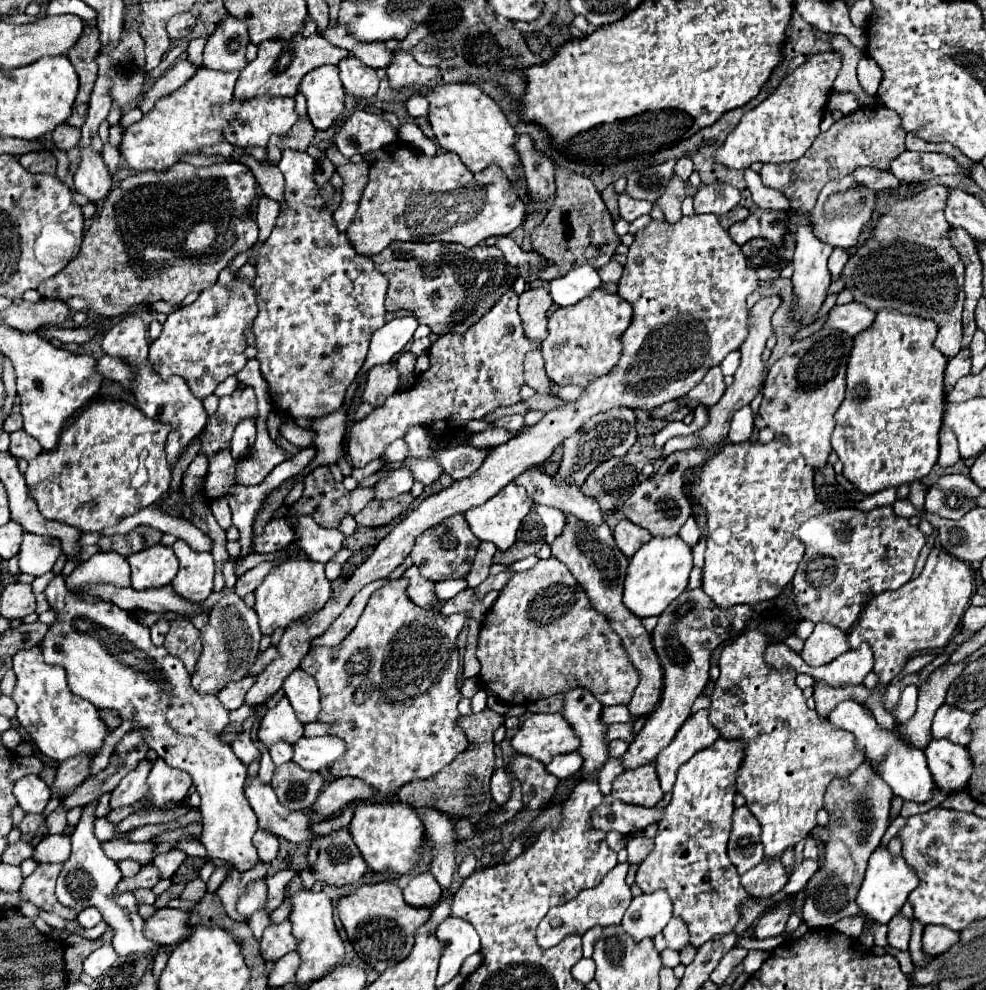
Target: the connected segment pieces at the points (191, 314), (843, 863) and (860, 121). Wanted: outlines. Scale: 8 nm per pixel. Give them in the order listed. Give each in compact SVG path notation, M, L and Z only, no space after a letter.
M234 280L232 288L222 288L214 284L212 288L200 292L200 296L188 304L178 308L164 322L162 334L150 344L150 364L162 376L168 378L178 374L186 380L192 394L198 400L204 400L214 392L214 388L228 376L234 376L244 368L246 356L246 338L244 330L256 318L256 294L252 282Z
M862 762L850 776L836 776L828 784L824 810L830 814L830 822L826 824L828 840L822 844L824 864L808 880L802 904L802 918L810 928L832 926L840 918L860 914L854 898L860 888L860 880L864 880L868 858L878 848L890 824L890 800L892 790L880 780L880 776L876 776L868 762Z
M864 106L834 122L830 130L822 132L800 160L786 164L764 164L760 178L764 186L774 188L788 198L790 212L808 214L812 212L820 190L828 182L842 180L858 166L888 170L888 162L906 150L904 138L906 132L900 128L900 118L896 116L896 112L884 106Z

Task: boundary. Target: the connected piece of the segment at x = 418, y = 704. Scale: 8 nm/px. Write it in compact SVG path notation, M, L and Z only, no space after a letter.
M406 576L388 580L386 586L370 596L356 628L338 646L312 648L300 662L300 668L316 678L322 694L322 712L318 720L334 724L330 734L344 738L348 744L348 752L332 764L330 772L336 778L362 778L380 794L392 794L416 778L422 780L436 774L470 746L458 724L460 714L456 708L460 700L460 690L456 686L460 666L456 638L464 628L466 614L452 614L446 618L446 628L432 628L440 614L418 608L408 598L406 586Z

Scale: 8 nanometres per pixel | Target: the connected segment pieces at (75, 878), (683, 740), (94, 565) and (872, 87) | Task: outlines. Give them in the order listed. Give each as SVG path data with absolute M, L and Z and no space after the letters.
M92 800L86 806L82 806L80 822L74 826L74 832L70 836L72 838L72 854L64 862L64 868L62 868L62 872L58 876L58 882L56 882L56 896L64 906L78 908L78 912L82 908L96 906L102 912L104 922L114 928L114 950L120 956L126 956L126 954L132 954L132 952L142 952L142 954L154 952L158 948L158 944L144 938L142 918L136 914L138 912L138 908L136 908L138 902L134 900L134 896L132 894L118 894L118 896L114 894L114 888L120 882L122 872L120 872L118 864L104 854L98 838L94 836L96 802L98 800Z
M700 710L700 712L692 714L682 724L682 728L674 736L674 740L656 758L656 770L658 770L662 790L670 792L676 782L678 768L684 762L688 762L692 754L708 748L718 736L720 734L708 720L708 710Z
M96 552L90 560L78 564L66 578L66 586L72 592L98 584L114 584L120 588L130 586L130 566L126 558L118 552Z
M864 56L864 58L860 60L860 64L858 64L858 82L860 82L862 90L864 90L866 94L874 96L876 90L878 90L880 80L882 80L882 70L878 68L878 64L876 64L872 58Z

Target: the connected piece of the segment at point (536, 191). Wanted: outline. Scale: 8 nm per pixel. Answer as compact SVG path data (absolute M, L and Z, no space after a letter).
M528 134L518 136L516 150L520 152L522 164L524 164L524 176L528 182L528 188L532 190L534 198L550 200L556 192L554 186L554 168L550 158L534 146L534 140Z

